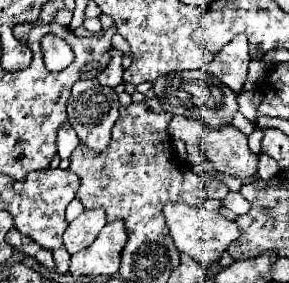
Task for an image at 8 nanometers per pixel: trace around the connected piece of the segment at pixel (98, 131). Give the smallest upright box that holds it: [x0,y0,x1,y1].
[67,81,119,153]

